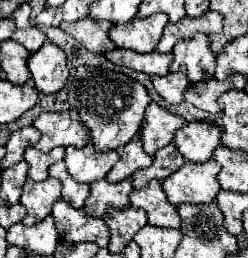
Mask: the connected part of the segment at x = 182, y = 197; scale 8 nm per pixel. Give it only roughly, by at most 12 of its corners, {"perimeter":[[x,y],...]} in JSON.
{"perimeter":[[186,162],[162,182],[168,202],[216,200],[218,164]]}

